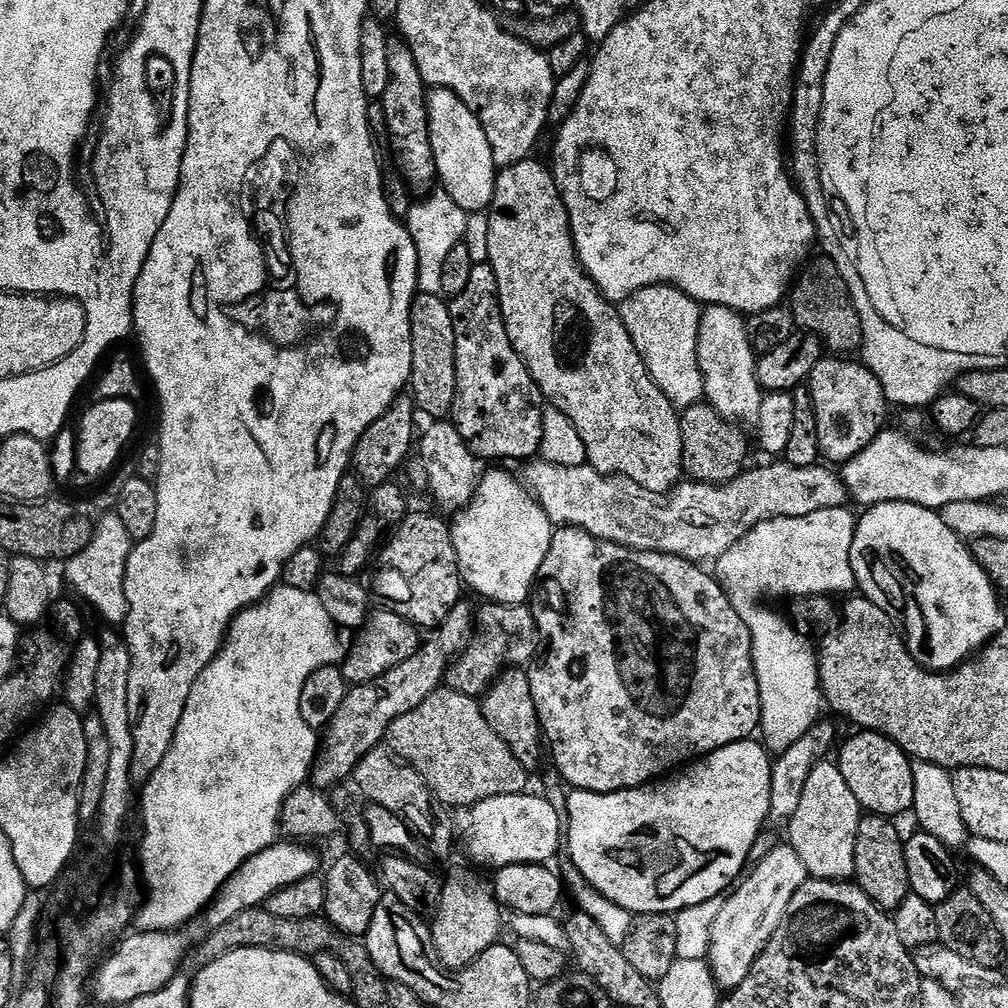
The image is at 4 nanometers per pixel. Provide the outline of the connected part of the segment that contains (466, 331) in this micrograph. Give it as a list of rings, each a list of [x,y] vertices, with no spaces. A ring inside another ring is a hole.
[[[488,314],[496,318],[454,322],[456,335],[456,401],[452,404],[450,420],[473,455],[484,460],[520,460],[528,462],[539,453],[542,442],[542,418],[546,407],[538,386],[522,358],[514,350],[506,334],[502,314]]]

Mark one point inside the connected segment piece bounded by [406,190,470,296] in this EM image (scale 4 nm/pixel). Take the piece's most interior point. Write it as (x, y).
(437, 225)

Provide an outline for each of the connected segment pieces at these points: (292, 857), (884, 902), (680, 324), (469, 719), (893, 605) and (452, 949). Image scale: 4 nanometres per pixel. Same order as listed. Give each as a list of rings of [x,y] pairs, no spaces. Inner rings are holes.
[[[277,842],[254,854],[254,858],[250,858],[220,887],[211,904],[204,909],[202,921],[204,920],[205,929],[215,930],[226,926],[226,922],[238,918],[238,914],[246,909],[261,907],[270,898],[270,894],[280,888],[290,886],[307,876],[317,875],[316,856],[303,846],[305,845],[300,842]]]
[[[864,814],[856,831],[856,875],[855,883],[872,899],[877,908],[892,914],[908,896],[908,871],[904,857],[904,840],[887,816]]]
[[[655,284],[632,293],[619,305],[620,321],[626,326],[652,381],[677,410],[704,400],[704,375],[696,357],[696,331],[701,305],[671,284]]]
[[[451,686],[428,692],[410,714],[395,720],[388,728],[386,747],[422,777],[441,805],[467,809],[484,799],[518,795],[529,787],[529,769],[518,762],[494,725],[486,722],[483,707]]]
[[[886,502],[885,504],[873,504],[867,509],[868,512],[862,515],[856,522],[856,533],[854,534],[854,542],[850,550],[850,562],[852,563],[852,573],[856,575],[856,588],[870,602],[874,602],[874,606],[881,608],[888,615],[888,619],[898,625],[899,631],[904,637],[904,642],[908,646],[908,652],[920,665],[927,668],[929,672],[951,672],[959,664],[972,659],[988,641],[1006,627],[1004,620],[1004,612],[1000,609],[1000,600],[998,589],[992,583],[992,579],[985,574],[978,562],[972,556],[972,549],[958,534],[954,534],[954,530],[950,530],[950,526],[946,526],[946,522],[942,522],[939,511],[931,508],[923,508],[917,504],[903,504],[902,502]]]
[[[465,867],[452,868],[448,872],[448,877],[443,877],[440,886],[440,901],[436,904],[435,913],[430,920],[432,923],[430,944],[431,947],[432,944],[436,947],[435,959],[448,970],[468,967],[487,948],[497,944],[501,937],[499,934],[502,904],[496,899],[493,885],[489,881],[484,881],[479,871]]]

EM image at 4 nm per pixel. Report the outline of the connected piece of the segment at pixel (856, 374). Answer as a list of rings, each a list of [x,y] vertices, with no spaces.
[[[822,358],[806,381],[816,415],[816,441],[825,461],[854,458],[885,427],[883,388],[870,369],[852,358]]]

